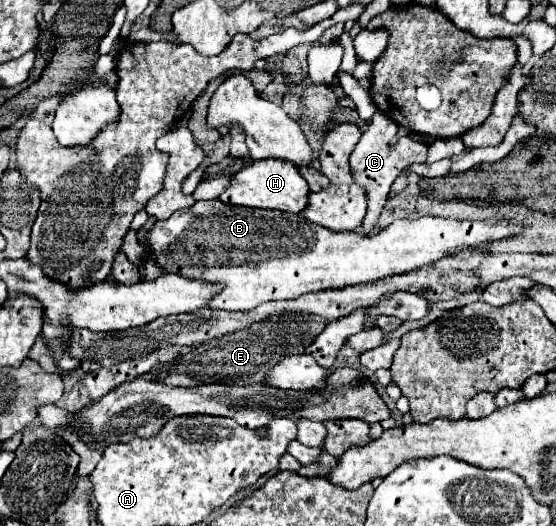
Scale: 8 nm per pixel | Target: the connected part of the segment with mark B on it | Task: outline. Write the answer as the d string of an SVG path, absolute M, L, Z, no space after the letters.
M220 199L212 201L196 201L192 207L176 211L166 221L156 221L148 231L148 253L156 259L156 265L166 273L176 273L188 279L202 279L206 283L224 285L218 295L208 301L210 309L230 309L230 311L250 311L268 301L284 301L296 299L304 293L324 291L324 289L342 289L348 285L378 281L390 275L406 273L412 269L420 269L430 265L448 253L474 249L476 243L502 239L518 233L520 227L512 223L482 223L482 221L450 221L440 217L422 217L416 221L398 219L376 235L362 233L334 233L318 227L302 215L268 211L268 209L252 209L240 205L228 205Z

